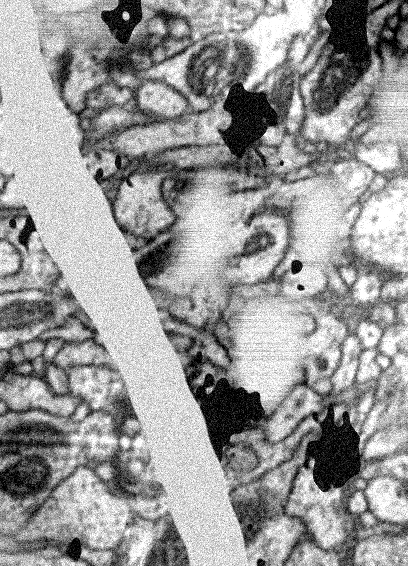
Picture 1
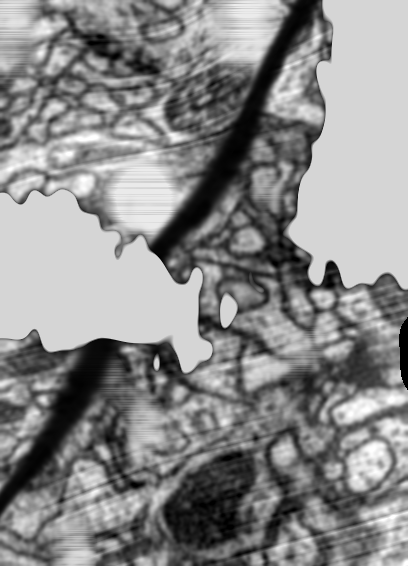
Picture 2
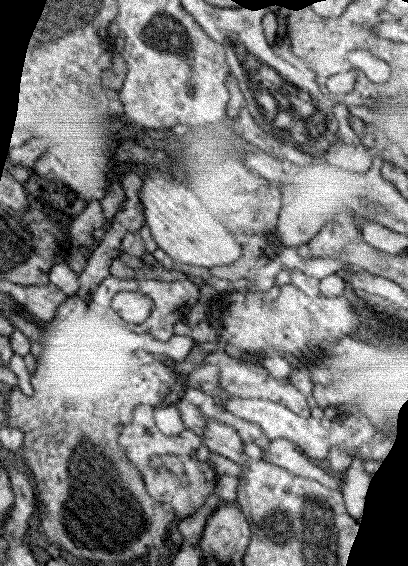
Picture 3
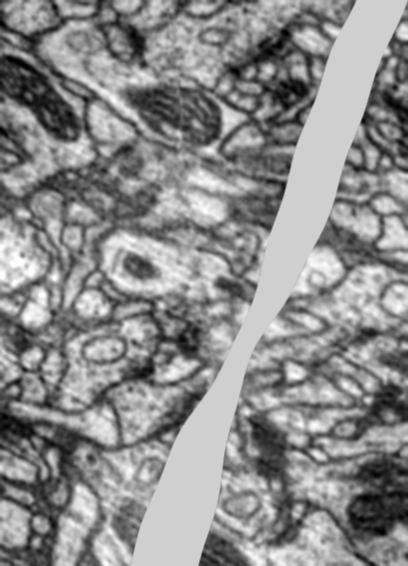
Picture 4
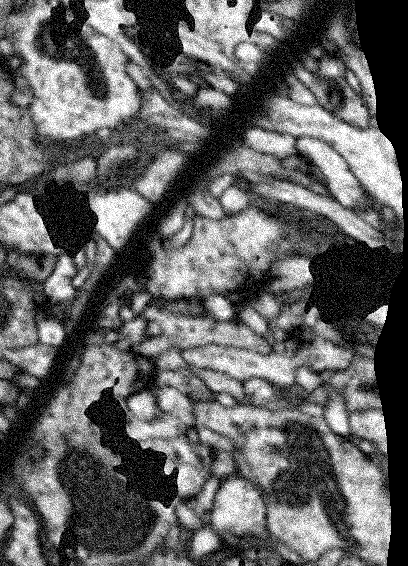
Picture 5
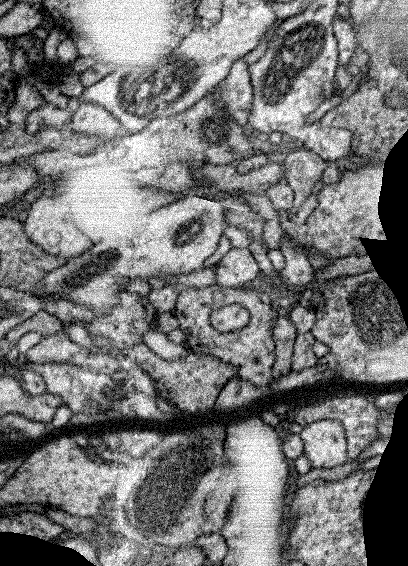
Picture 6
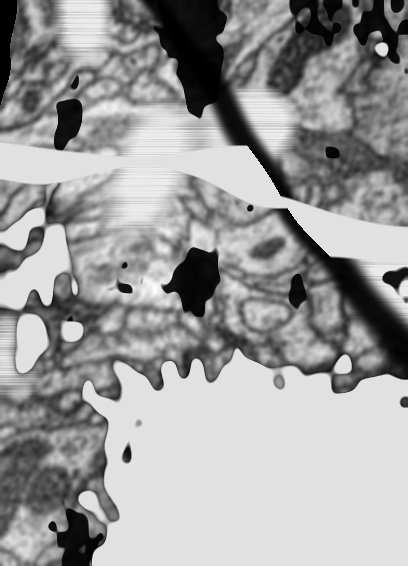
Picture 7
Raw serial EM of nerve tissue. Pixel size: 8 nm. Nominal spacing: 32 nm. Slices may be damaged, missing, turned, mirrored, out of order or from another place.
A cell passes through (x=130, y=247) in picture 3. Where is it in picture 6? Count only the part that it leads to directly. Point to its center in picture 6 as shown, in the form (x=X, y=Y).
(x=237, y=268)

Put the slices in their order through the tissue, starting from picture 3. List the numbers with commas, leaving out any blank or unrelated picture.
3, 5, 7, 2, 4, 6, 1

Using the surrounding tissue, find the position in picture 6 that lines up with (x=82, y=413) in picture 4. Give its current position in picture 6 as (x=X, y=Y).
(x=254, y=386)

